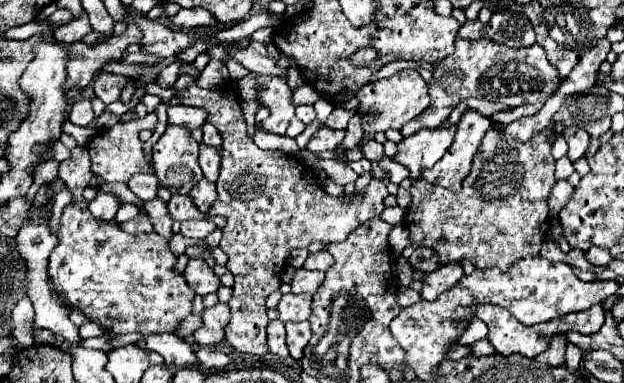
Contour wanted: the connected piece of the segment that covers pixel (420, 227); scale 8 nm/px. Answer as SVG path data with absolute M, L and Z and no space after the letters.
M495 123L485 133L479 151L473 157L473 169L465 177L459 193L429 185L427 181L415 181L409 187L411 205L405 213L405 225L415 247L429 247L437 253L441 263L451 261L473 261L475 267L499 267L507 271L517 259L527 255L539 255L539 249L545 241L545 231L549 229L549 207L547 197L555 185L555 159L551 157L551 145L555 143L553 129L543 129L529 141L509 139L503 133L503 127Z

